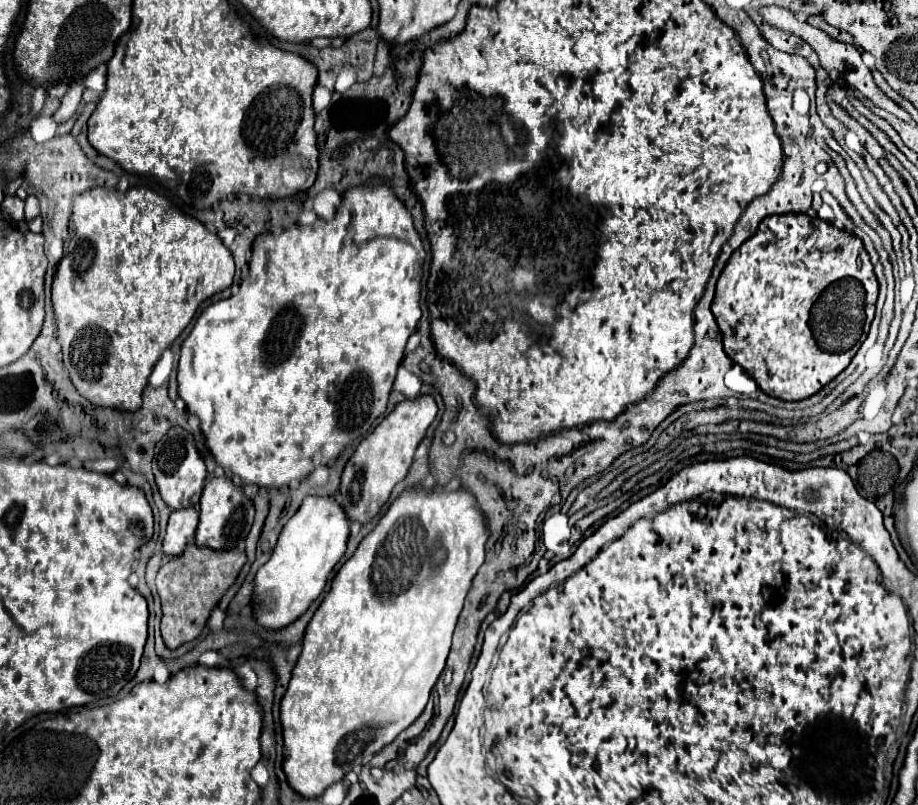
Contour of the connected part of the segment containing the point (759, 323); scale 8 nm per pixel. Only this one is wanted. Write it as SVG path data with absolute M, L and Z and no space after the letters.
M804 213L766 217L756 235L744 241L732 253L716 285L716 297L710 309L722 331L726 355L738 363L766 395L782 401L802 401L812 397L836 375L840 375L854 357L818 351L818 343L814 343L814 335L810 335L810 307L814 303L810 303L810 299L802 299L802 295L782 295L782 287L778 287L778 279L774 279L774 263L778 263L778 259L790 259L790 255L798 255L798 247L802 247L802 243L806 243L806 247L838 247L838 239L830 239L830 235L838 235L838 229L832 223L826 223L818 217L812 219Z

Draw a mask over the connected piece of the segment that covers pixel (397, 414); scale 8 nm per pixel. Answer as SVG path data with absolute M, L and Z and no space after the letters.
M430 395L416 397L414 401L402 401L394 407L394 411L384 417L384 421L358 445L356 453L344 467L342 481L340 481L340 495L342 495L342 509L350 521L368 523L372 521L384 503L390 499L390 493L396 483L400 483L414 459L414 451L418 443L424 439L428 425L436 417L436 403Z

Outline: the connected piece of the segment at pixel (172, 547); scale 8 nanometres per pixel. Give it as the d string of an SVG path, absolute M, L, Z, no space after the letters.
M194 507L172 511L164 541L162 541L162 553L166 557L182 555L182 549L194 541L196 525L198 525L198 511Z

